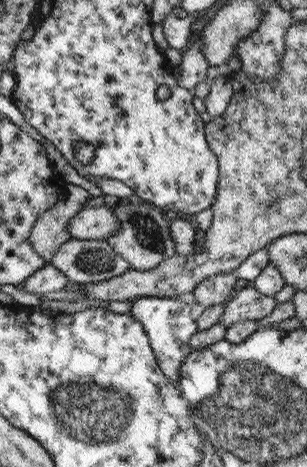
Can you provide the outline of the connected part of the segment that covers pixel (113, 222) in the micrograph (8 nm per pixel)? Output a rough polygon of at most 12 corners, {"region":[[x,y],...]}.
{"region":[[92,203],[70,220],[72,238],[105,240],[120,228],[114,209]]}

